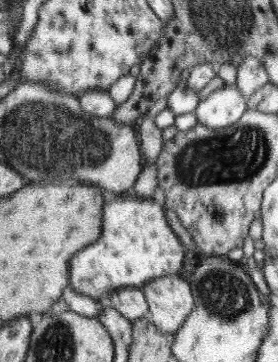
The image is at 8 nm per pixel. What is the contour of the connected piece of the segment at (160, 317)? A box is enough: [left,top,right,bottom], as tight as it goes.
[141,275,193,334]

